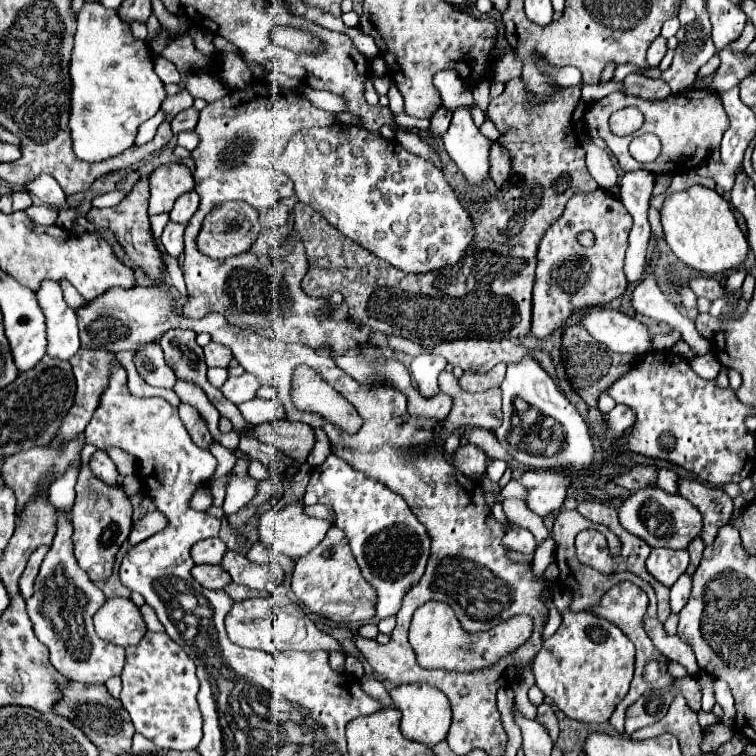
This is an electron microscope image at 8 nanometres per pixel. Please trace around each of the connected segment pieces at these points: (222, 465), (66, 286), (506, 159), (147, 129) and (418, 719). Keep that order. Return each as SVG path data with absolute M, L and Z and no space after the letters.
M212 442L212 446L210 446L210 452L216 456L216 460L218 460L218 468L216 468L216 472L214 472L214 476L212 478L220 478L220 476L224 476L224 474L228 474L232 468L234 468L234 464L236 464L236 456L228 450L228 448L224 448L220 442Z
M67 281L60 282L65 302L73 309L78 309L87 304L79 292Z
M494 142L492 148L490 148L490 164L492 164L492 168L490 168L490 178L496 182L498 190L504 190L504 188L506 188L508 174L512 172L512 156L510 156L510 152L508 152L502 144L498 144L498 142Z
M158 112L154 118L150 118L138 128L135 144L141 146L152 140L156 135L158 124L164 122L164 112Z
M400 684L390 692L390 698L392 698L394 706L402 712L400 728L406 738L422 742L430 748L446 738L450 722L452 722L452 712L450 712L448 698L438 688L434 688L430 684L404 684L404 686Z

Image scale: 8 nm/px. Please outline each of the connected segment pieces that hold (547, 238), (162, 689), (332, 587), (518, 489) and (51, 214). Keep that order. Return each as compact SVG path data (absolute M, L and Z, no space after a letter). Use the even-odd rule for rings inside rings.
M604 188L572 196L568 200L562 216L548 228L538 246L532 336L546 338L576 310L594 304L608 304L624 294L626 276L622 266L630 228L632 216L628 216L628 210L620 204L620 198ZM584 230L594 232L596 242L592 248L578 244L578 234Z
M146 632L138 646L126 648L126 664L122 670L122 706L132 718L136 732L152 740L158 748L172 750L194 750L202 738L202 714L196 702L196 694L200 690L200 682L196 676L196 664L188 658L188 654L168 638L168 634Z
M330 526L326 538L302 560L296 562L292 574L292 592L314 614L334 622L358 622L376 616L376 590L360 576L360 568L348 548L348 540L340 528Z
M512 479L500 492L499 499L503 501L506 498L516 497L525 499L527 496L527 489L523 487L518 481Z
M30 206L30 208L26 210L26 214L28 214L28 218L30 218L32 222L44 224L44 226L54 224L54 222L56 222L56 216L58 216L58 212L56 212L54 208L50 208L50 206Z

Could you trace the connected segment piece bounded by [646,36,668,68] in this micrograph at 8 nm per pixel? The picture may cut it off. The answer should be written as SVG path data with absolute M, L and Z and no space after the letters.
M658 36L656 40L654 40L654 44L648 48L648 56L646 56L646 60L648 60L648 64L650 66L658 66L660 64L660 60L664 58L664 54L666 54L666 38L664 36Z

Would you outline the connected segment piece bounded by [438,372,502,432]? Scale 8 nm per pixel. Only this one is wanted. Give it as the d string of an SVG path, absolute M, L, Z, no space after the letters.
M442 372L440 378L440 392L452 396L454 406L450 416L446 418L446 428L460 428L464 424L482 426L488 430L496 430L502 424L502 395L500 388L490 388L486 392L464 392L450 372Z

